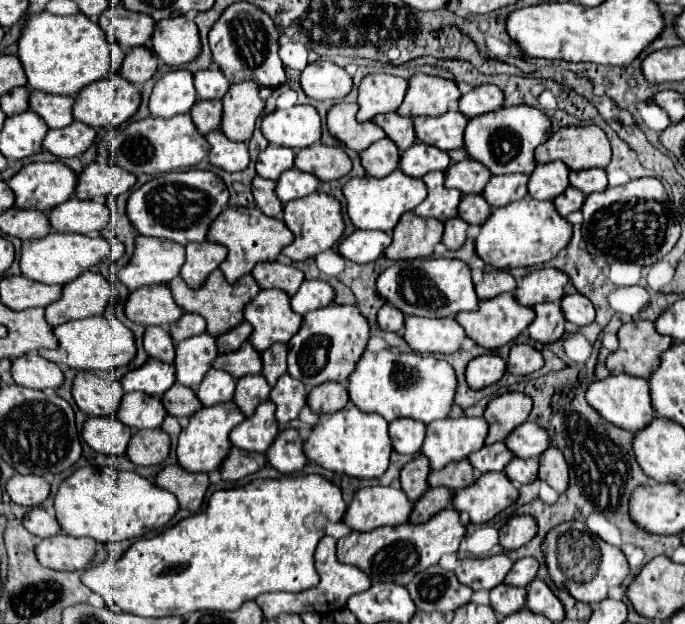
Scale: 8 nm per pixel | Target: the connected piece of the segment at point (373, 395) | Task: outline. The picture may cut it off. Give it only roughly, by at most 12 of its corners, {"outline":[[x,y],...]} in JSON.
{"outline":[[364,351],[348,377],[360,411],[448,417],[454,369],[436,355]]}

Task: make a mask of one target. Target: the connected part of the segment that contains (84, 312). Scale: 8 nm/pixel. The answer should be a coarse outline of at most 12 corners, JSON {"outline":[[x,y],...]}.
{"outline":[[80,273],[46,307],[58,327],[72,319],[102,315],[110,283],[102,273]]}

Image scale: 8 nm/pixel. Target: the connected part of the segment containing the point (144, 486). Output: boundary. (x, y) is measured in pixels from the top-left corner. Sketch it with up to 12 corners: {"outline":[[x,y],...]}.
{"outline":[[86,465],[54,497],[70,537],[164,527],[178,501],[148,479]]}

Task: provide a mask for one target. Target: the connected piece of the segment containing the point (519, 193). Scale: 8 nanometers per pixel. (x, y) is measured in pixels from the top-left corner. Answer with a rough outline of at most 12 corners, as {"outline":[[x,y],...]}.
{"outline":[[492,175],[482,197],[502,207],[528,195],[528,175]]}

